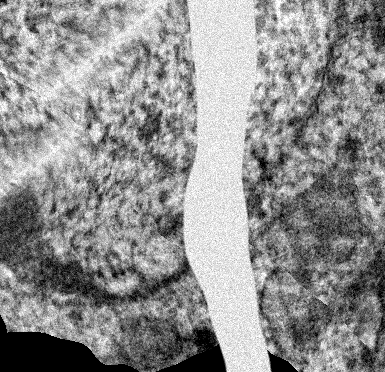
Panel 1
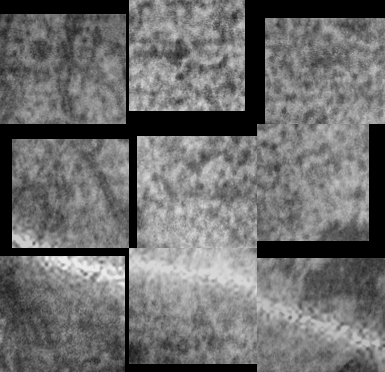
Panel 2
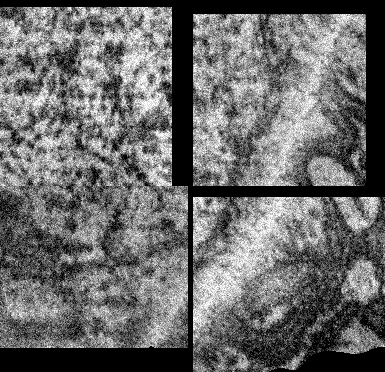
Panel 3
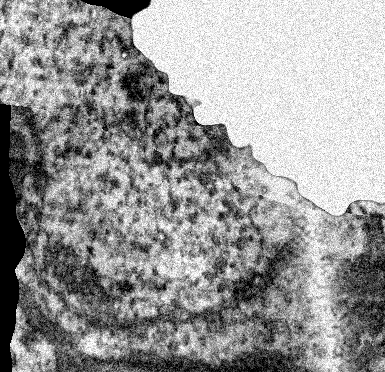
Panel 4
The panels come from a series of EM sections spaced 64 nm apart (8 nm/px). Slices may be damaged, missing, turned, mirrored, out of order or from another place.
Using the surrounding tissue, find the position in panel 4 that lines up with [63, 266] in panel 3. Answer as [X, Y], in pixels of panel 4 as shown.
[132, 323]

